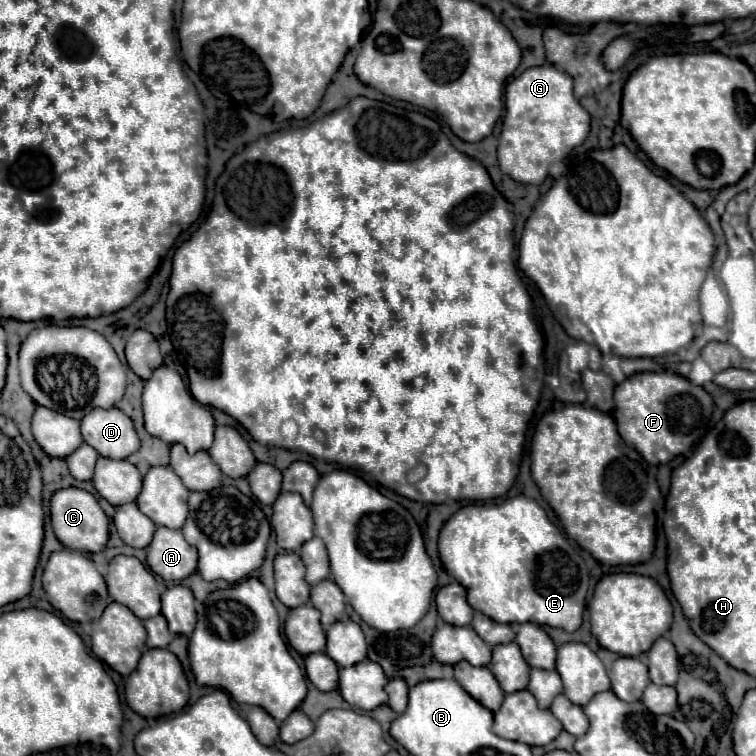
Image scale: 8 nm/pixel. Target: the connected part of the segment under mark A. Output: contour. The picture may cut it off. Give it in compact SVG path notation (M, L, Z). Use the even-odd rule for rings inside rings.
M160 526L146 548L146 562L166 582L178 582L196 572L198 552L184 540L180 530Z

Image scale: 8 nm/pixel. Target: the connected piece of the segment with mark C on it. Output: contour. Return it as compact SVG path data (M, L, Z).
M62 488L54 492L50 500L50 518L56 538L70 550L82 550L82 552L100 552L108 542L108 518L96 498L80 488Z

